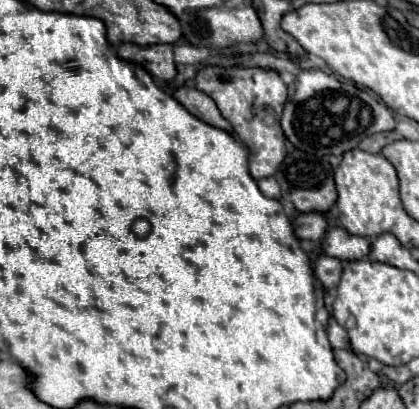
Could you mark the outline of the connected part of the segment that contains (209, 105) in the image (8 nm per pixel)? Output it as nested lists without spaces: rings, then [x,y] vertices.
[[[180,86],[178,90],[174,90],[174,98],[196,118],[200,118],[202,122],[208,122],[216,128],[228,130],[232,132],[232,126],[228,126],[228,122],[222,118],[218,106],[212,102],[212,98],[208,98],[204,92],[196,90],[196,88],[188,88],[188,86]]]

